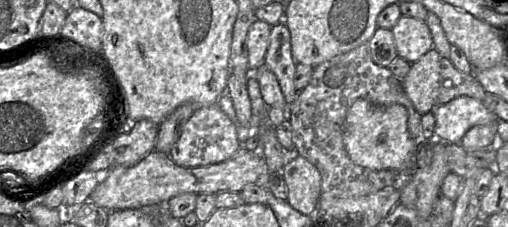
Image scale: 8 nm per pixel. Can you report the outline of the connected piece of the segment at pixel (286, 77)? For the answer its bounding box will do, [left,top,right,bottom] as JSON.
[265,21,299,105]

